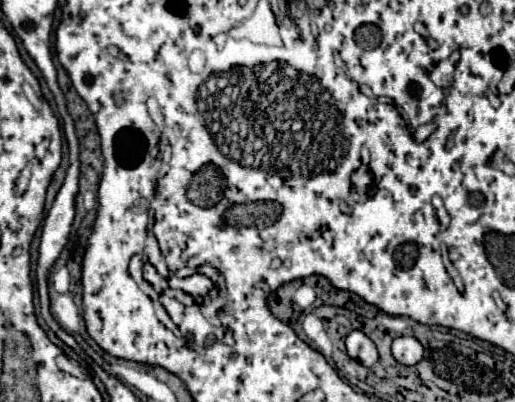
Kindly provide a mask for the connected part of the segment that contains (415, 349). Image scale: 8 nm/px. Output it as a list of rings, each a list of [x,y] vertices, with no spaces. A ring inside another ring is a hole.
[[[398,337],[392,343],[392,355],[402,365],[416,365],[422,359],[424,349],[414,337]]]

